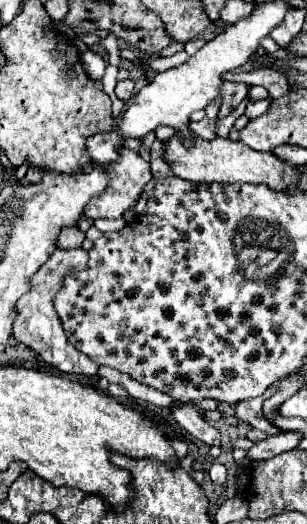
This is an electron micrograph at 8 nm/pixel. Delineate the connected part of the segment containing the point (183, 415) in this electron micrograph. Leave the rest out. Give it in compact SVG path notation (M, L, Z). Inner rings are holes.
M194 403L174 405L172 415L180 423L180 427L184 427L192 437L200 439L206 445L220 445L220 433L210 423L204 421Z

